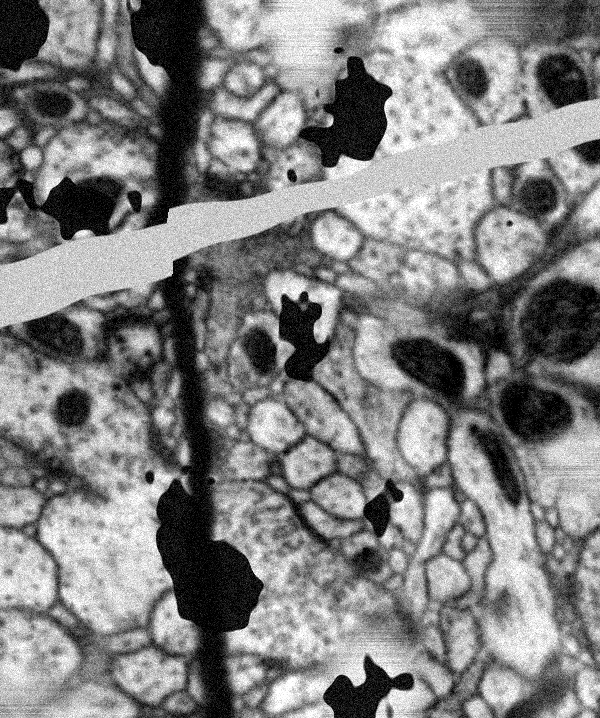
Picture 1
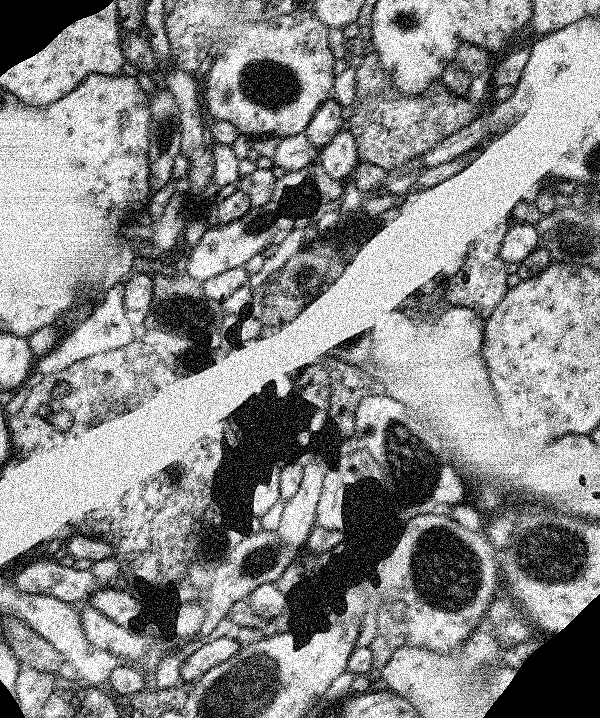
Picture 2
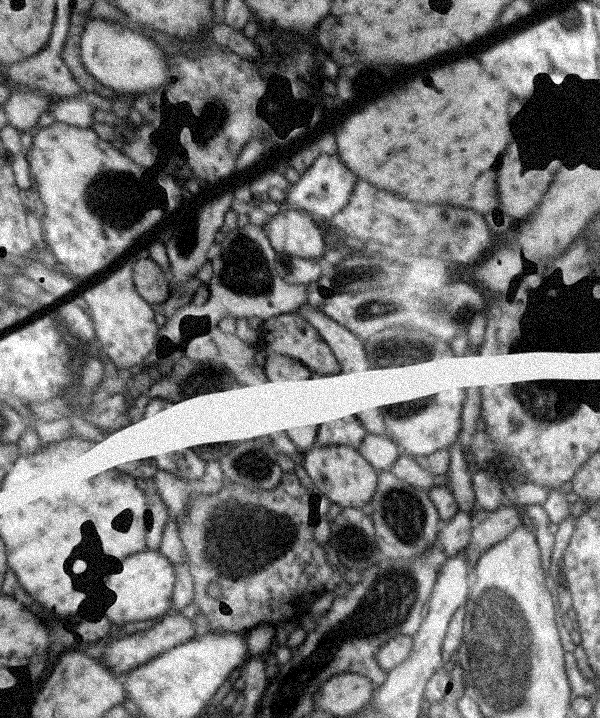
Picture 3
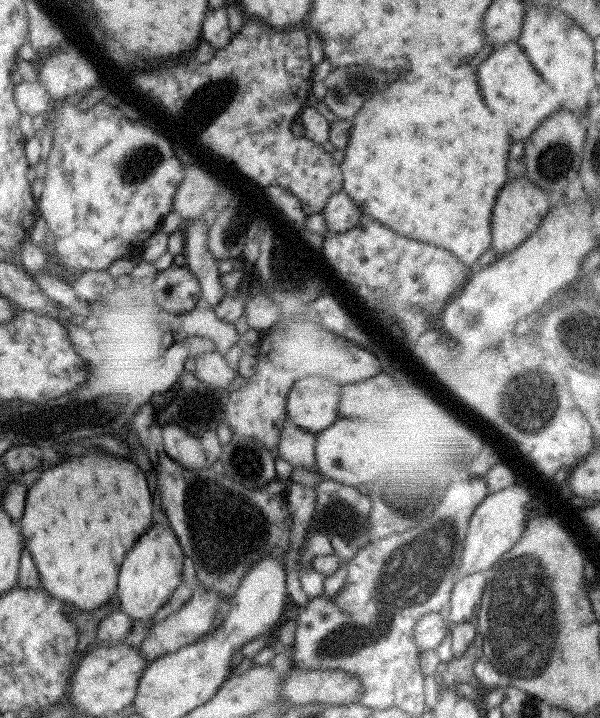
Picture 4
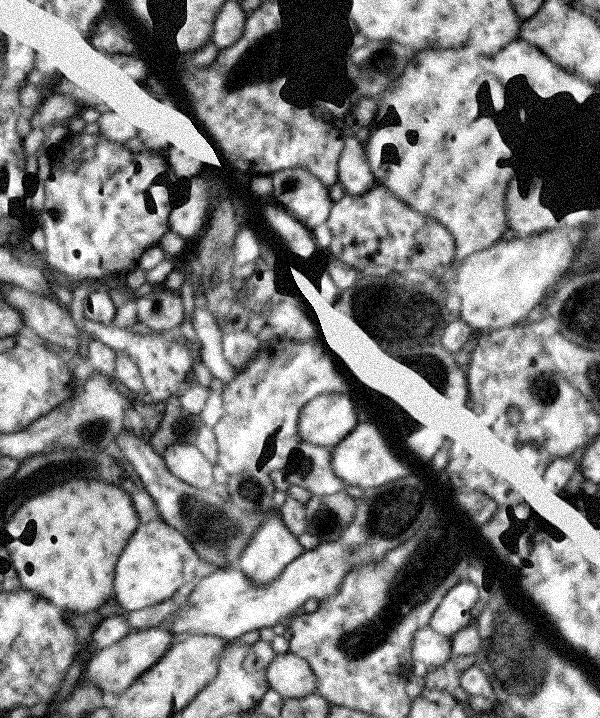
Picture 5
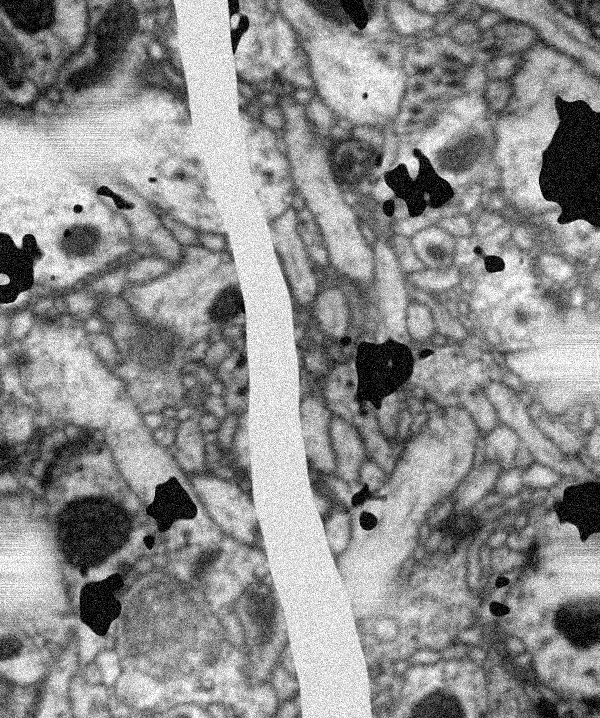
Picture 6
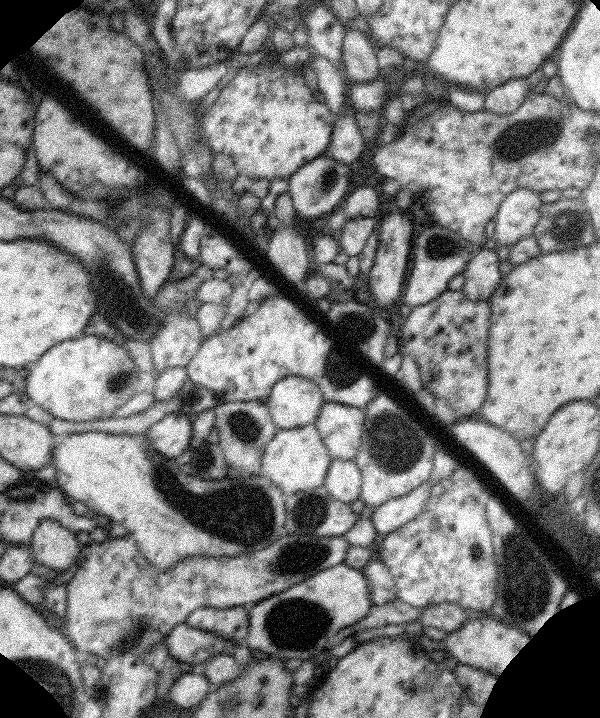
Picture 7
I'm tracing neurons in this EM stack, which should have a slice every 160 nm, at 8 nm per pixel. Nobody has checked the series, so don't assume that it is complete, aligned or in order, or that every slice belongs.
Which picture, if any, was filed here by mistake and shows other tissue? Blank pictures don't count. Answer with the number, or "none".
6

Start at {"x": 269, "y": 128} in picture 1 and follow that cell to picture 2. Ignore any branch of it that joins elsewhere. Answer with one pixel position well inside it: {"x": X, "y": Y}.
{"x": 518, "y": 244}

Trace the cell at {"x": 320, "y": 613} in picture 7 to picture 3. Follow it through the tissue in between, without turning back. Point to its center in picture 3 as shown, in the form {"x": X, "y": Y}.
{"x": 402, "y": 698}

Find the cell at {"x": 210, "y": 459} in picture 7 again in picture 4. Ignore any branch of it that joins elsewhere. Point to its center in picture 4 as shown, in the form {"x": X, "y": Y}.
{"x": 343, "y": 513}

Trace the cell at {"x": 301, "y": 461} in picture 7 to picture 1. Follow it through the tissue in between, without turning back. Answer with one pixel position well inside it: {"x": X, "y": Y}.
{"x": 342, "y": 496}

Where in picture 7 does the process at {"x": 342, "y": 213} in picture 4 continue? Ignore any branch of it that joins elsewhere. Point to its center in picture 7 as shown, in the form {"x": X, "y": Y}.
{"x": 482, "y": 276}

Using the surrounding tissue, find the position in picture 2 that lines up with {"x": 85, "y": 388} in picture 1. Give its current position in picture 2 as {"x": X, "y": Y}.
{"x": 131, "y": 164}

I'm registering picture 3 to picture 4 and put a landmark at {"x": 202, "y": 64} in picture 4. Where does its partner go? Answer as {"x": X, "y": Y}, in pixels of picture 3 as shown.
{"x": 222, "y": 52}

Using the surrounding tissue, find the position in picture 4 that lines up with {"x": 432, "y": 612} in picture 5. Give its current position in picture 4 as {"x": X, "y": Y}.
{"x": 441, "y": 599}

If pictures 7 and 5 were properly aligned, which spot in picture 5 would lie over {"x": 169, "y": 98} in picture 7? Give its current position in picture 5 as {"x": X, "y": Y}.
{"x": 15, "y": 263}

